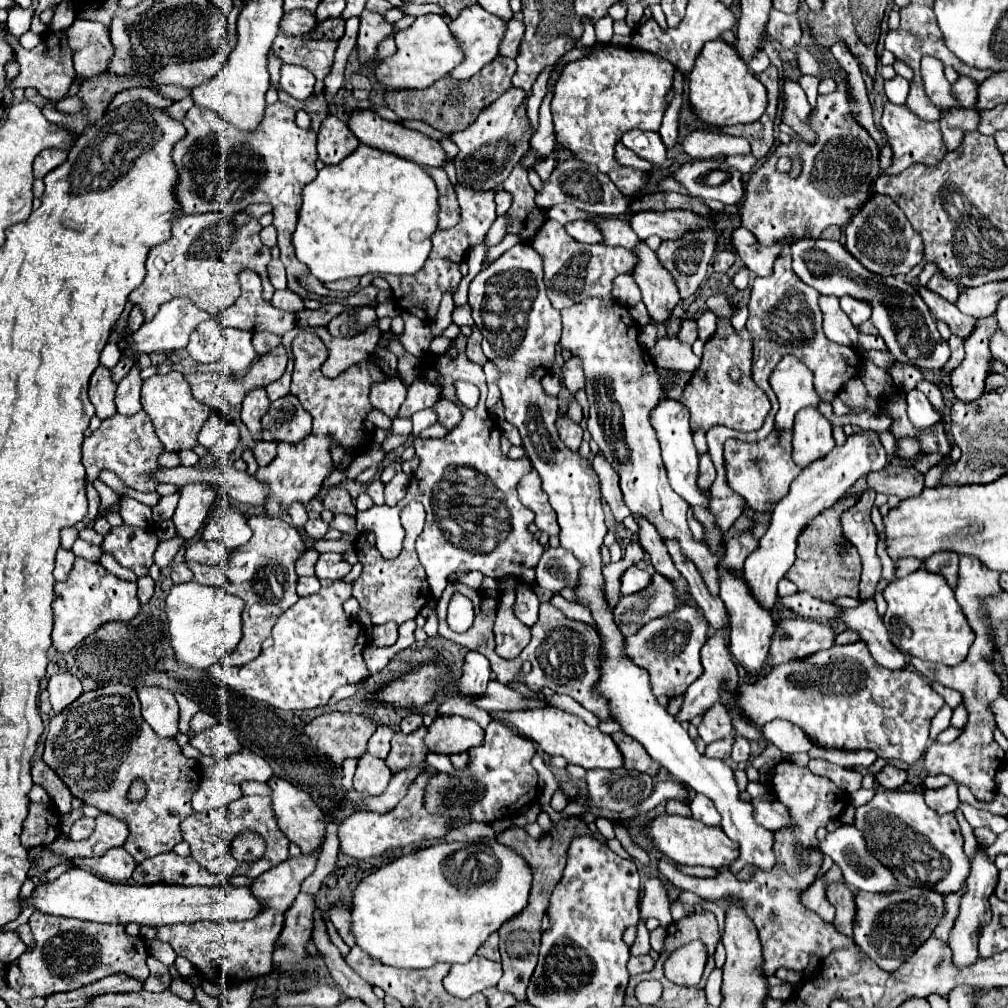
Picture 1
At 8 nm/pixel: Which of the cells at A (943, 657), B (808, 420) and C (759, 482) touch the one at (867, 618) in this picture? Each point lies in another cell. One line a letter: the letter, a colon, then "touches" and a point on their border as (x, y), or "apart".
A: touches (889, 637)
B: apart
C: apart

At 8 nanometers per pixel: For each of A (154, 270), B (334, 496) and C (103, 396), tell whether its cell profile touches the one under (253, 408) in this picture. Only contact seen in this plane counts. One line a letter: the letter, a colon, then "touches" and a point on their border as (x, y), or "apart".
A: apart
B: apart
C: apart

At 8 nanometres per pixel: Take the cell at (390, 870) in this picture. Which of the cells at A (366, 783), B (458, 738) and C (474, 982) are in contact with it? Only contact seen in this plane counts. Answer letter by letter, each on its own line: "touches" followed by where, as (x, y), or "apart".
A: apart
B: apart
C: touches (466, 962)

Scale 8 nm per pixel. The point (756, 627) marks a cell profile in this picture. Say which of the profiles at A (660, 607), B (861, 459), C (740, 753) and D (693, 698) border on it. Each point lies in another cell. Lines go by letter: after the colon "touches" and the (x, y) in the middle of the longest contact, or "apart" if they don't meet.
A: apart
B: touches (754, 594)
C: apart
D: touches (727, 635)

